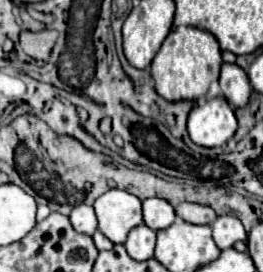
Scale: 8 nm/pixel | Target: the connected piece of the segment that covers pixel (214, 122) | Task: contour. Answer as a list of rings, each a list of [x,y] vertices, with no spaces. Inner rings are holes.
[[[211,98],[195,106],[187,120],[189,138],[205,148],[223,146],[237,130],[237,118],[225,98]]]

